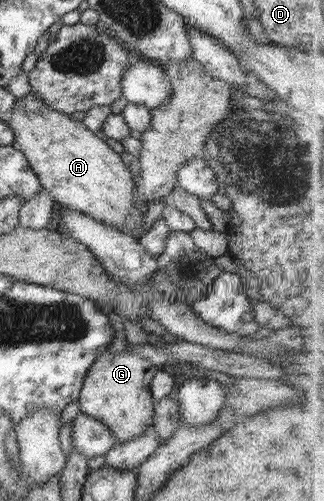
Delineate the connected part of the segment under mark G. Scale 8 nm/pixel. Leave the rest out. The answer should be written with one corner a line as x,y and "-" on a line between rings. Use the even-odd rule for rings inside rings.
122,350
119,353
106,351
86,371
80,396
76,399
80,411
105,423
105,427
113,433
115,443
137,439
154,425
155,400
152,398
150,383
161,368
131,350

